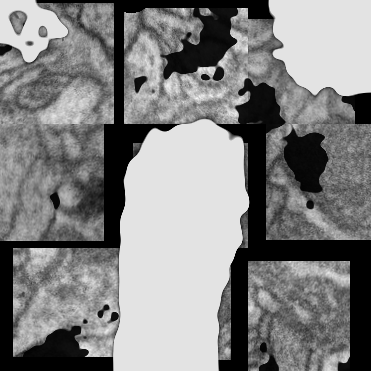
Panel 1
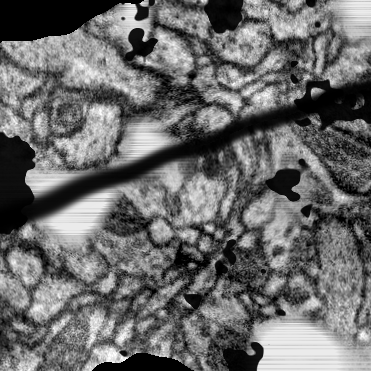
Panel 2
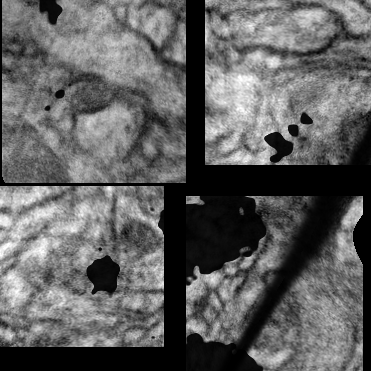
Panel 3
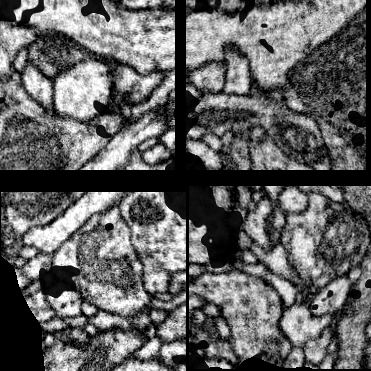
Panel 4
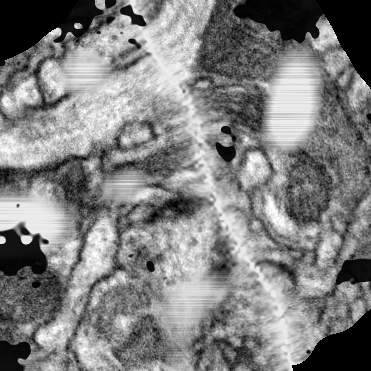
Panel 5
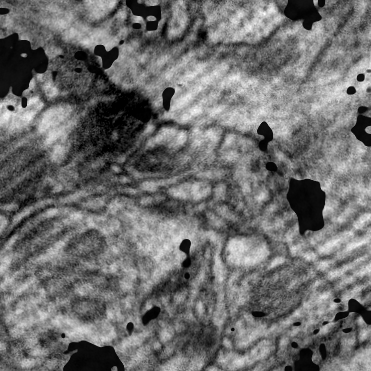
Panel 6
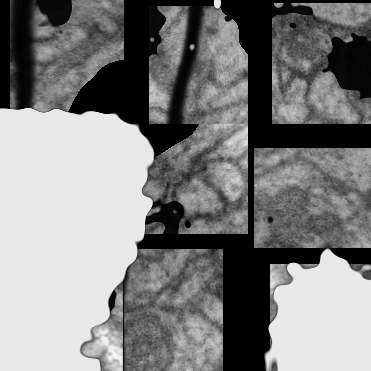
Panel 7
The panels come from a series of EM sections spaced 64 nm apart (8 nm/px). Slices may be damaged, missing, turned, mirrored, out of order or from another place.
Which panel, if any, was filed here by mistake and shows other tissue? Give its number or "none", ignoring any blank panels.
none

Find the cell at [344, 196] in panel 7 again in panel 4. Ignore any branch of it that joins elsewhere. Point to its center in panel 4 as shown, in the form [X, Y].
[99, 261]

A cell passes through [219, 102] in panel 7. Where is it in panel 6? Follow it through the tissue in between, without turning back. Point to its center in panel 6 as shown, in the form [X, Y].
[368, 195]

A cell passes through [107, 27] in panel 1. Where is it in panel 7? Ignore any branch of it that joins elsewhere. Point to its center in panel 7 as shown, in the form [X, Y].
[197, 200]

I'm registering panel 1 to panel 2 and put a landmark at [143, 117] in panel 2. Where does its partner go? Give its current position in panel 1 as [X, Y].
[129, 115]

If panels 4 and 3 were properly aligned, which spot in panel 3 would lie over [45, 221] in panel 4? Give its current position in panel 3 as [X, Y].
[21, 205]

